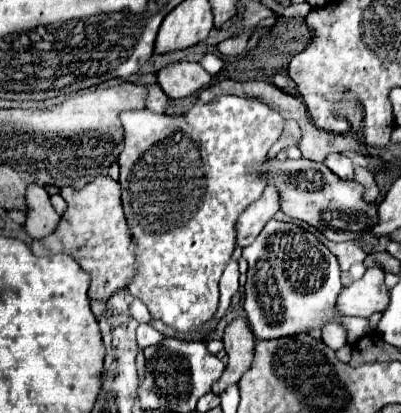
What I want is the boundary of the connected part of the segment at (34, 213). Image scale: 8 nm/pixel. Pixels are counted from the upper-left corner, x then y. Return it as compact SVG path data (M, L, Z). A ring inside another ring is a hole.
M30 184L25 195L29 209L26 211L24 229L33 239L41 239L56 229L61 217L50 202L50 196L43 186Z

